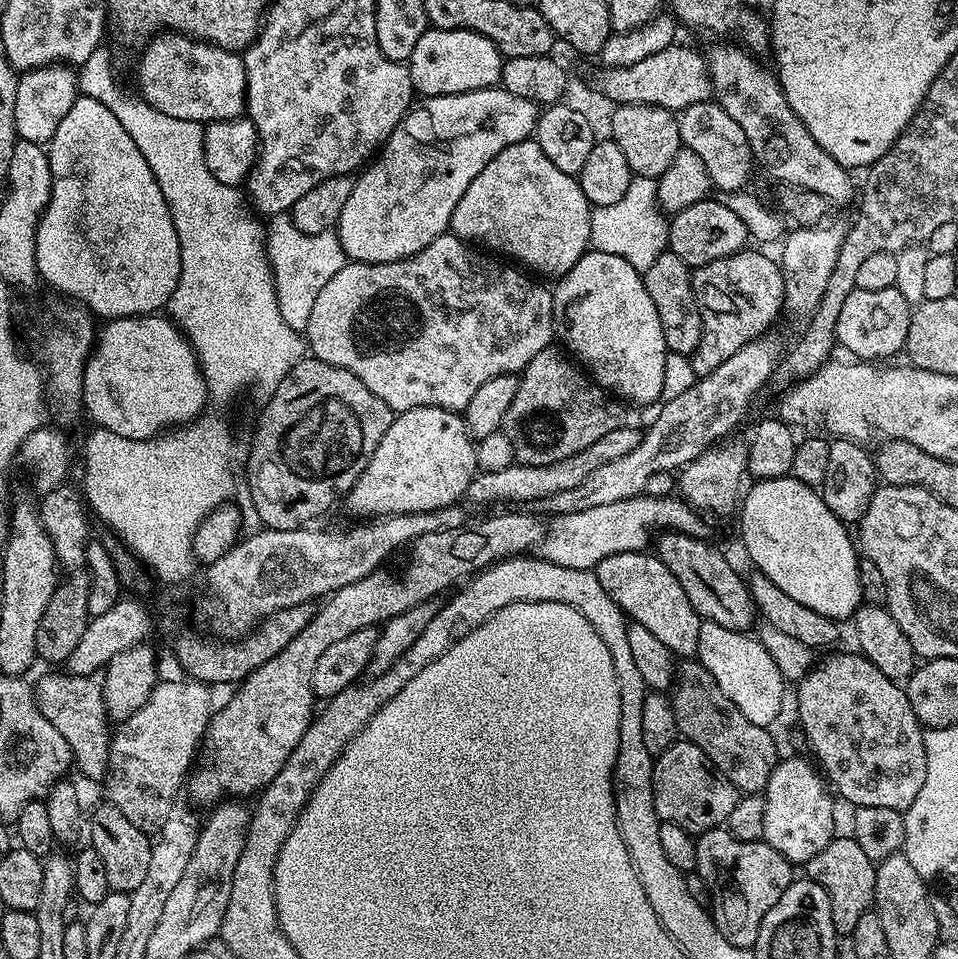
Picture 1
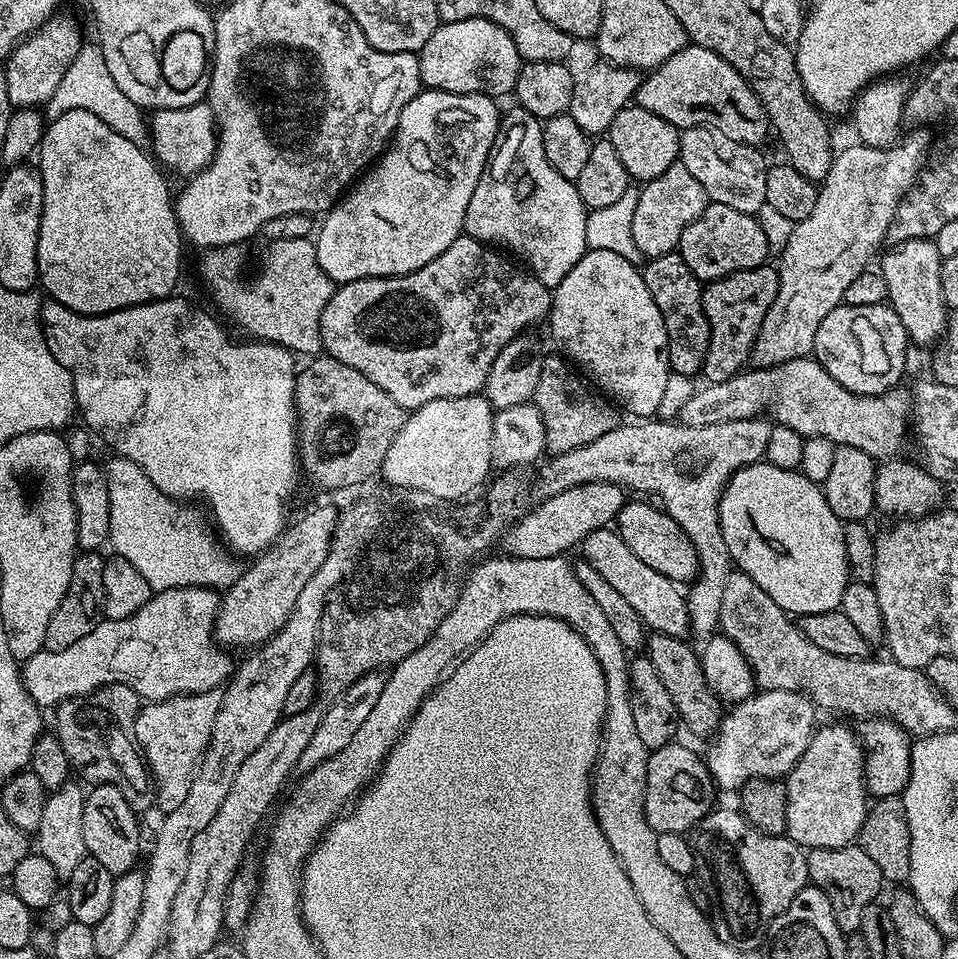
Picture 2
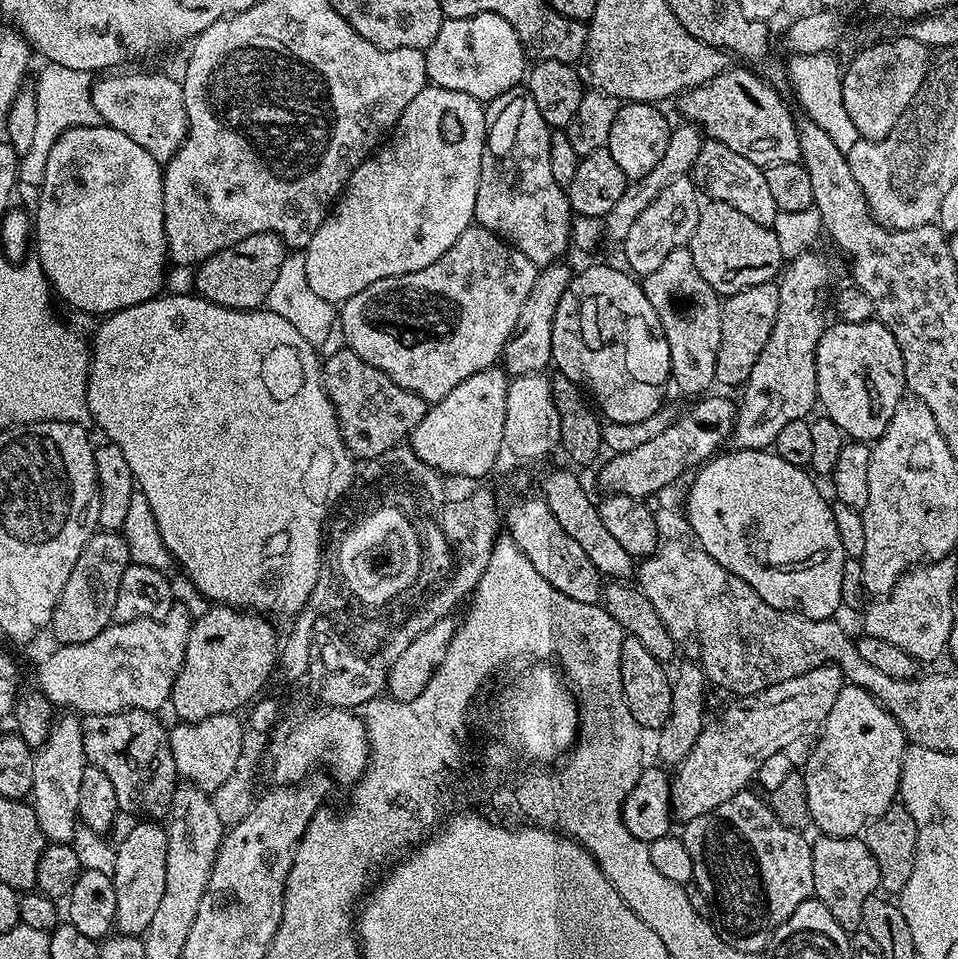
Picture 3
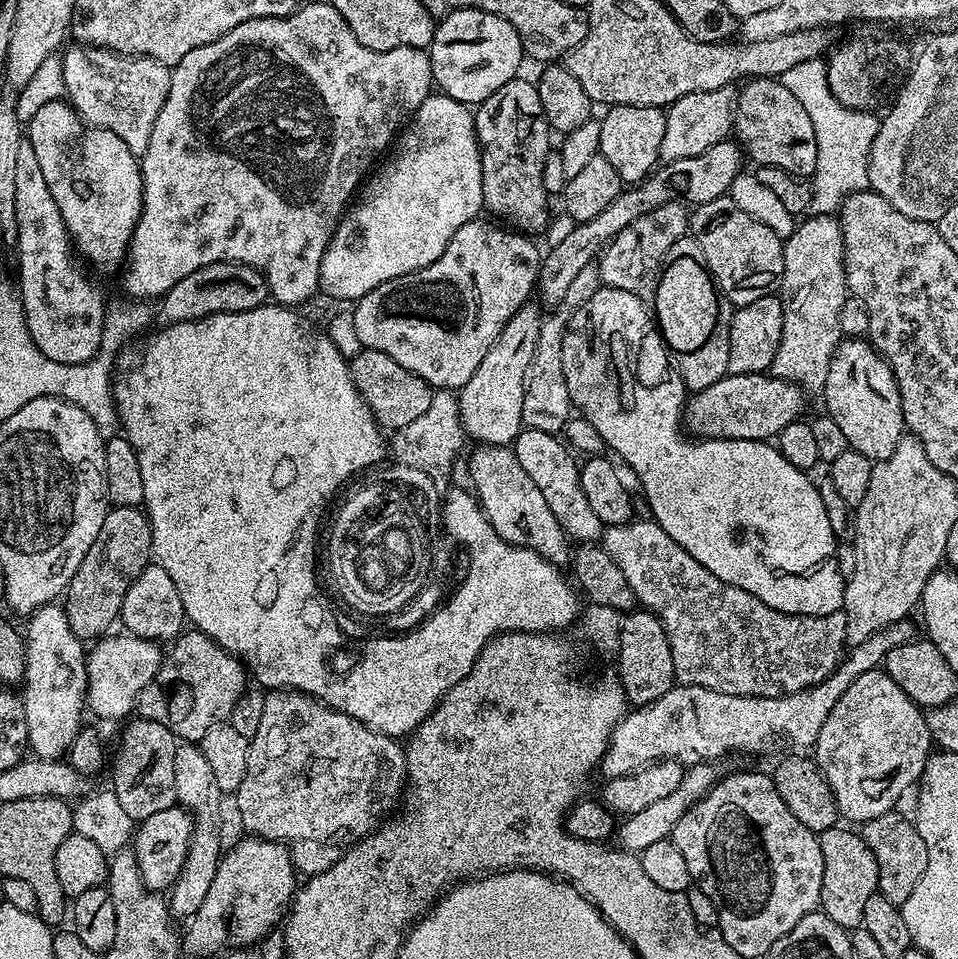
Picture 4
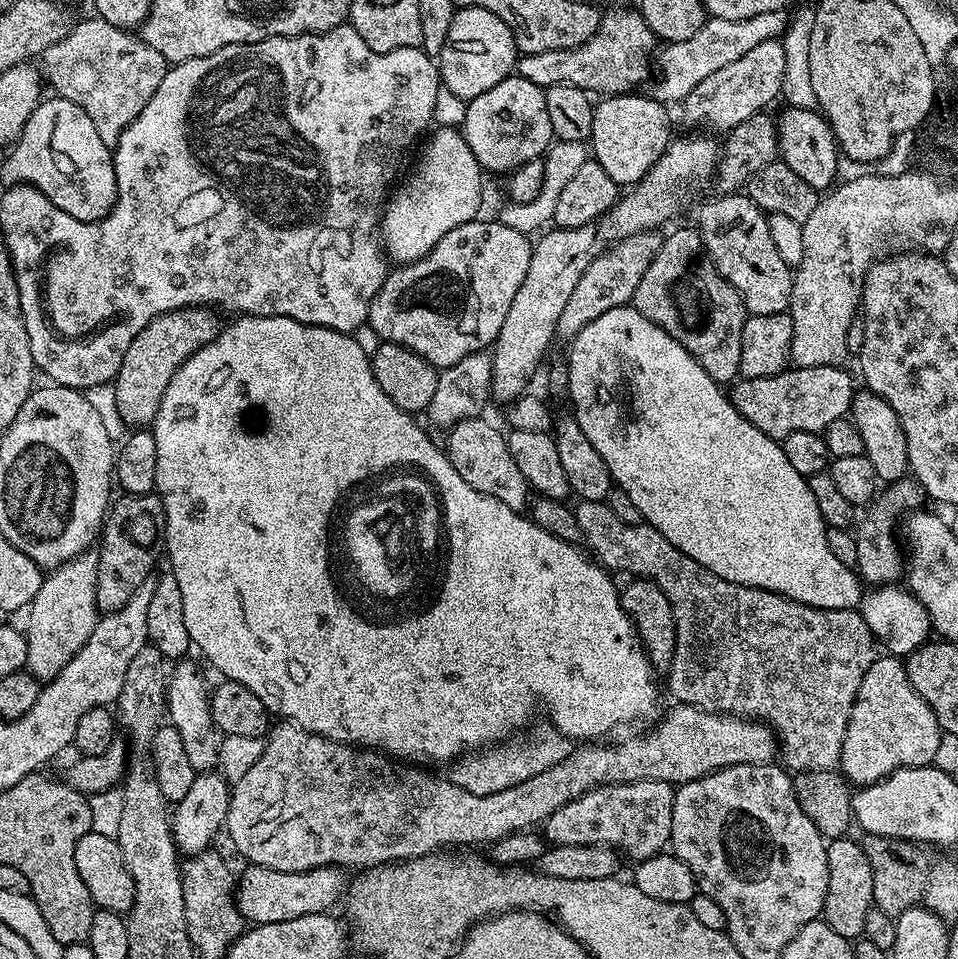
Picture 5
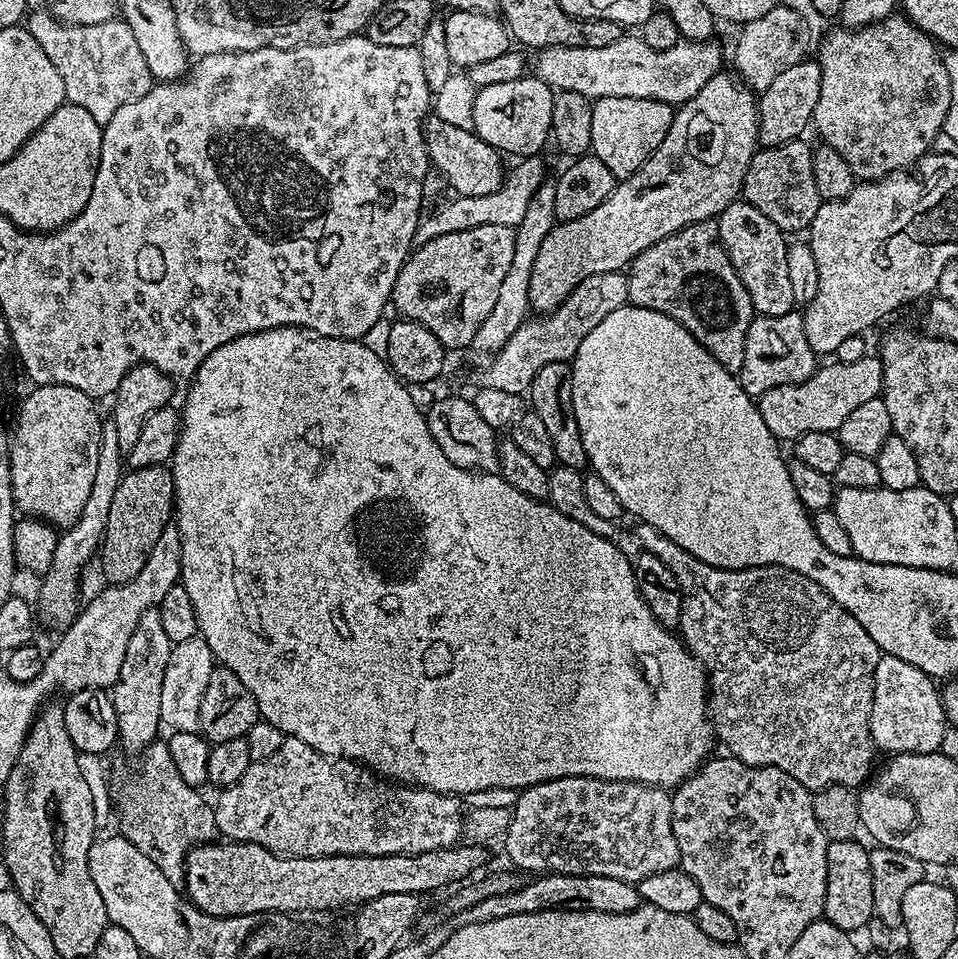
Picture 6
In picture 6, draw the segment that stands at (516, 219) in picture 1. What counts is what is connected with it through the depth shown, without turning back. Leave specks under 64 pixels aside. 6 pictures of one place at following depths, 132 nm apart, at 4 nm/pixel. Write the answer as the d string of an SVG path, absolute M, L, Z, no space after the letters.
M535 74L519 76L514 82L494 82L476 93L472 131L501 154L523 158L543 153L552 130L553 95L554 89Z

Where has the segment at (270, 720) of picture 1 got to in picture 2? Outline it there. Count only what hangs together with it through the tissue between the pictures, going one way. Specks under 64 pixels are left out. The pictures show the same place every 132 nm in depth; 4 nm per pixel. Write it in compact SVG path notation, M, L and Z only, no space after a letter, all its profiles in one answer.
M590 482L582 486L573 486L573 488L562 490L562 494L554 494L550 499L543 500L541 504L537 504L536 507L529 510L521 520L517 520L515 524L509 524L504 529L502 533L503 551L509 556L517 556L518 558L564 556L575 544L576 547L583 545L584 540L590 533L596 532L600 528L609 527L615 521L625 502L625 489L619 484L611 484L610 482Z

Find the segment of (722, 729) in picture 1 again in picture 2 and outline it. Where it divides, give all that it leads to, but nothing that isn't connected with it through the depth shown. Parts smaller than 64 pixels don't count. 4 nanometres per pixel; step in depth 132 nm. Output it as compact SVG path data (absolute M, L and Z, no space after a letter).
M652 634L646 640L646 655L654 662L654 670L658 670L658 678L662 678L666 690L670 690L670 698L674 698L674 706L678 706L678 714L686 728L708 738L721 724L722 704L707 684L697 649L692 649L688 642L678 636Z

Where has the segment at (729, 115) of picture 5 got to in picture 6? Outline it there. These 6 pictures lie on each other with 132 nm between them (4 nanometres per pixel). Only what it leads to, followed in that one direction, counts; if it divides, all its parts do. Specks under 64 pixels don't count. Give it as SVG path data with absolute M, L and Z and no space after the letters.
M777 3L775 8L766 10L762 18L754 18L743 25L740 32L740 41L736 44L736 69L735 75L743 83L759 94L778 78L781 70L790 70L800 60L809 55L807 28L803 19L792 9Z

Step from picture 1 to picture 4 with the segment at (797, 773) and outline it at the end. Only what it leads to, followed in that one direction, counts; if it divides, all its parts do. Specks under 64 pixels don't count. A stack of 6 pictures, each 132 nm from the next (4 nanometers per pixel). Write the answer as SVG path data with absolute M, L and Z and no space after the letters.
M873 670L854 678L850 690L838 698L834 710L822 722L822 730L814 745L814 759L824 771L826 782L834 794L837 813L848 820L873 820L897 807L900 795L915 785L924 773L929 756L934 751L932 735L928 729L928 716L883 670Z

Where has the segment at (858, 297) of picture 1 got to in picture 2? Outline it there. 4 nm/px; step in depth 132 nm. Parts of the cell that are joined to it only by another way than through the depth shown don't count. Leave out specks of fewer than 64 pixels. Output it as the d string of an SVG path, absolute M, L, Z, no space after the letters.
M845 302L830 310L818 326L812 347L814 359L842 386L861 394L879 394L897 387L904 372L910 341L891 304L851 304Z

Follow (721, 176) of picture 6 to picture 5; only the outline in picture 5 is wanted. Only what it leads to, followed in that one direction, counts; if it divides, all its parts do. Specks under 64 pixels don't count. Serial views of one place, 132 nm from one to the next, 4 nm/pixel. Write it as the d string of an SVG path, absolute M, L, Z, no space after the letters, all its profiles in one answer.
M677 135L640 183L631 185L630 190L625 191L616 205L595 224L577 228L553 227L552 232L545 231L539 237L541 240L533 243L530 270L526 270L526 278L522 278L514 302L510 302L506 322L502 322L502 330L491 353L492 396L495 399L511 402L525 395L528 379L539 370L540 359L547 354L552 339L557 339L560 315L566 310L566 302L570 302L570 294L574 294L574 286L578 286L578 278L582 278L586 266L618 240L639 232L663 229L667 220L679 214L688 187L713 179L716 165L720 163L721 145L708 137L711 135L692 135L696 136Z

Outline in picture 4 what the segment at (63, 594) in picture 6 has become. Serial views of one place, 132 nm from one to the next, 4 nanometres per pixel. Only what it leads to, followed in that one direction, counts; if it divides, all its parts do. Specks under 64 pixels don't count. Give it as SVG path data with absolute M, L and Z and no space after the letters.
M59 603L42 606L31 613L27 620L22 699L28 723L28 747L33 757L60 758L67 753L80 732L80 719L84 714L86 716L86 644L76 637L74 630L70 630L70 622Z

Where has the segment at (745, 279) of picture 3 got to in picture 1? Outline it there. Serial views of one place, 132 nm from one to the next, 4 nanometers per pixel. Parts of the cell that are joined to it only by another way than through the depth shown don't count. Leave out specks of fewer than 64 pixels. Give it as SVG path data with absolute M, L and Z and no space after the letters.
M720 198L699 200L694 202L694 206L686 206L686 210L671 217L668 225L668 248L693 270L718 258L745 251L747 244L744 243L749 243L749 240L744 221L729 206L724 205Z

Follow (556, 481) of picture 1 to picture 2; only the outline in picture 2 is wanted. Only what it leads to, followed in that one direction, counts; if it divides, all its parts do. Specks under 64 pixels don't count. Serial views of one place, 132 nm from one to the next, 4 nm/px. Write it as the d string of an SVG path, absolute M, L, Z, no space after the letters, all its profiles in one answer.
M318 506L308 511L241 571L239 578L219 599L214 624L214 638L219 645L252 648L263 644L282 628L292 614L298 594L326 560L333 533L337 530L337 518L336 506Z

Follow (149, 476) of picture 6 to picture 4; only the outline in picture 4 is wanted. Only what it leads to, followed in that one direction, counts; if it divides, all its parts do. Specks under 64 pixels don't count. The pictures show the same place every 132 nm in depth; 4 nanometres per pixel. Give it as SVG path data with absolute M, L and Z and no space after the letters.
M109 507L106 518L102 522L102 530L98 530L98 538L94 538L94 546L86 550L82 558L82 566L68 583L62 607L70 622L70 630L78 639L95 642L109 631L107 629L120 619L122 598L126 598L126 590L134 578L150 562L152 556L152 527L147 515L140 508Z

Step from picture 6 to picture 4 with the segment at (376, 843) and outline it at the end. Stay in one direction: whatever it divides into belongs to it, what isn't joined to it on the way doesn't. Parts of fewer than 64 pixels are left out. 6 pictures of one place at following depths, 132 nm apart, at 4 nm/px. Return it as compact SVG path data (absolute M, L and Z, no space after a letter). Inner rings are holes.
M908 622L891 624L885 631L878 631L862 645L851 649L850 654L845 655L839 663L839 667L833 674L811 690L796 692L792 695L778 697L739 696L738 694L722 694L718 690L710 690L706 686L694 686L693 684L677 683L662 698L658 698L653 704L636 706L623 716L618 726L612 729L612 737L608 743L608 754L602 764L605 777L629 776L638 768L645 768L648 764L654 764L658 760L676 760L679 764L689 766L701 762L716 762L719 756L727 752L760 752L764 744L772 740L772 736L781 736L793 744L793 749L808 750L813 747L822 730L822 722L834 710L838 698L850 690L850 682L862 674L873 671L877 666L883 665L884 654L889 648L906 644L913 639L914 632ZM272 690L265 695L262 706L262 722L258 722L258 734L248 742L248 757L246 758L246 778L236 787L234 799L236 799L236 812L240 815L240 820L244 823L244 832L258 836L262 840L279 840L281 844L288 847L288 852L292 856L292 864L297 873L305 877L316 876L324 872L334 862L343 858L345 852L356 843L357 840L364 839L381 823L380 804L388 808L396 799L401 799L406 788L406 773L404 771L404 748L401 747L393 737L384 736L380 732L375 732L373 728L366 727L362 722L342 714L338 710L329 708L327 704L310 696L305 696L302 692L291 690Z

